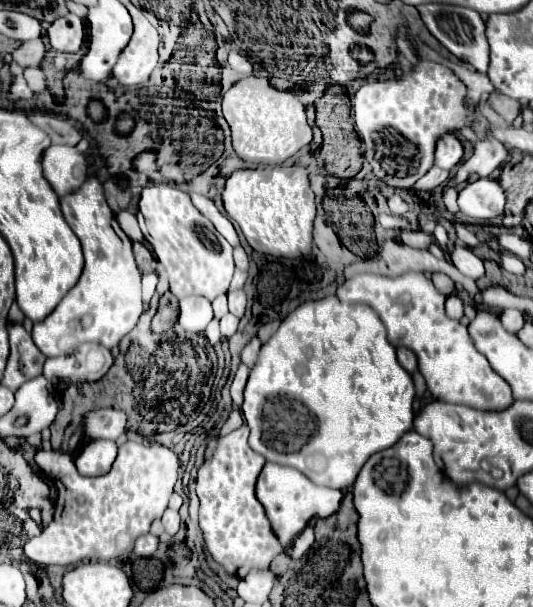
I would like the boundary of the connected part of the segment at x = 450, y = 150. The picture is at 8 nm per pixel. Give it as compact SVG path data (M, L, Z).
M445 134L437 140L437 146L435 146L435 164L439 168L445 168L445 170L451 170L463 156L463 146L461 142L453 136L453 134Z

